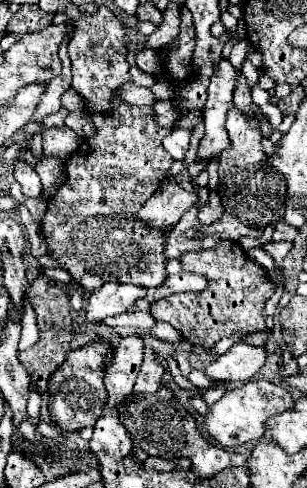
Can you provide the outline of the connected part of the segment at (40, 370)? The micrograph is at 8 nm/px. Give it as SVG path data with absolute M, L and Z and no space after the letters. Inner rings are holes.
M48 276L36 278L30 286L30 290L27 292L27 296L30 303L34 307L34 312L38 316L38 330L40 330L40 338L38 342L20 352L18 360L30 370L30 376L32 376L32 384L40 390L40 394L46 392L46 380L48 380L48 374L52 374L60 364L62 360L66 358L66 354L72 350L70 348L70 342L72 342L72 316L70 316L70 298L68 298L68 292L56 284L50 282Z

